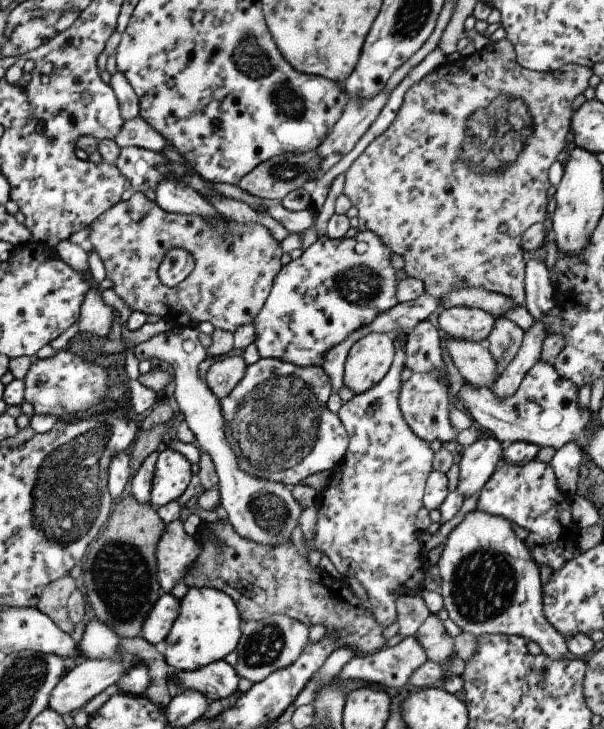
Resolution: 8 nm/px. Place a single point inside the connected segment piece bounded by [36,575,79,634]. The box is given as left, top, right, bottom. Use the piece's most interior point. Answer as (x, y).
(53, 601)

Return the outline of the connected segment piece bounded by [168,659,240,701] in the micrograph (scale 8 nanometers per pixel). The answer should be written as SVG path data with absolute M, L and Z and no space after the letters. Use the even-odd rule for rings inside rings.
M223 659L195 671L170 671L168 678L170 678L170 674L176 682L177 688L178 685L181 687L182 692L189 690L200 691L209 701L223 699L238 691L238 680L240 679L235 668L227 664Z

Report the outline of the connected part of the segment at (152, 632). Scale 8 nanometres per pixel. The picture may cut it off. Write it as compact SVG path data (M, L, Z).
M163 593L148 613L140 637L160 647L178 616L179 608L179 599L170 593Z

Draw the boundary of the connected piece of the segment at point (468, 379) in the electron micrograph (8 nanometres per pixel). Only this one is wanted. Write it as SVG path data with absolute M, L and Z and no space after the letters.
M443 338L452 362L466 383L475 387L490 387L498 378L496 361L489 348L478 341Z

